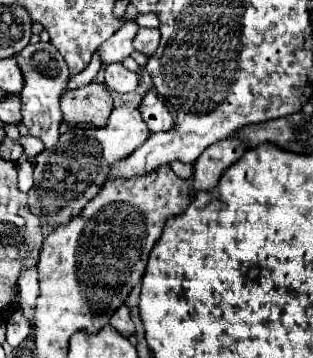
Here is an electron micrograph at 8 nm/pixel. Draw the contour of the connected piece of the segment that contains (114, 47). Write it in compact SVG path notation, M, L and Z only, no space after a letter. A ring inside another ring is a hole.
M126 21L124 27L112 35L112 39L108 39L106 43L102 43L98 47L98 55L100 55L100 61L102 65L112 65L112 63L122 63L132 51L132 39L138 31L138 25L136 21Z

